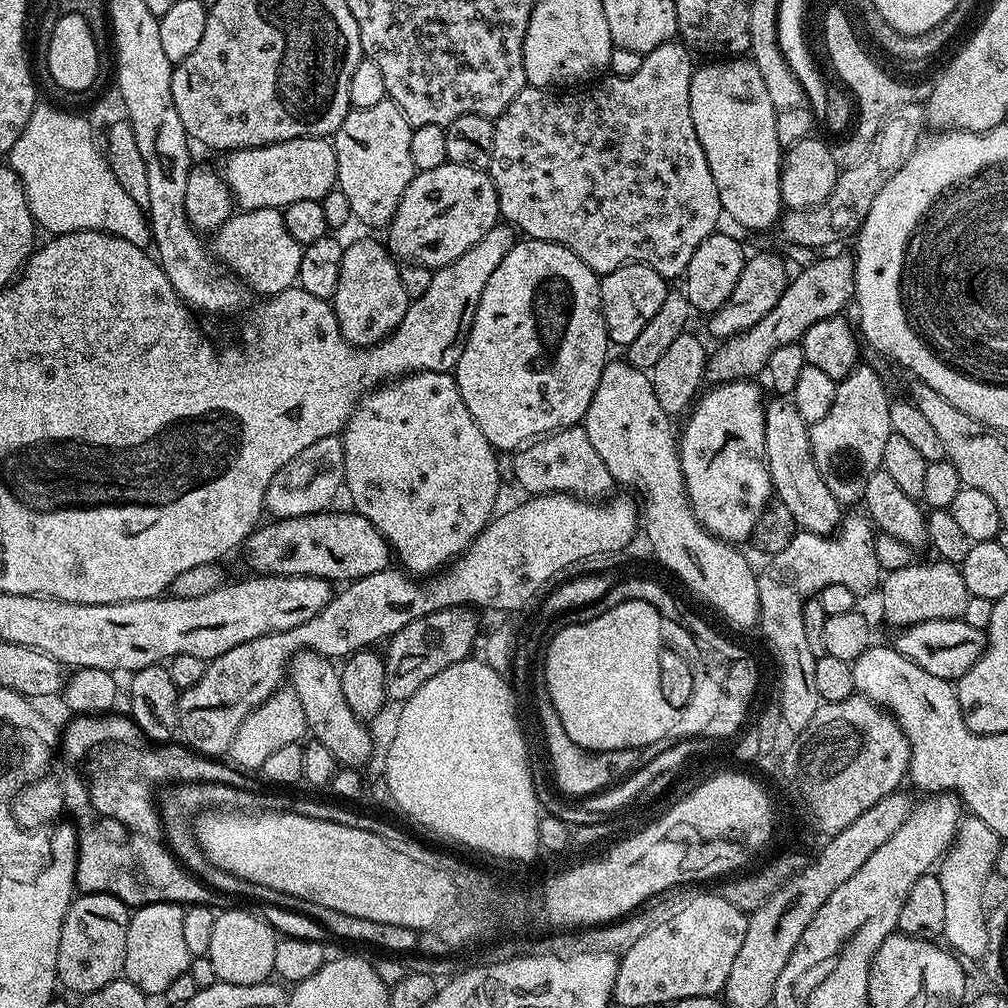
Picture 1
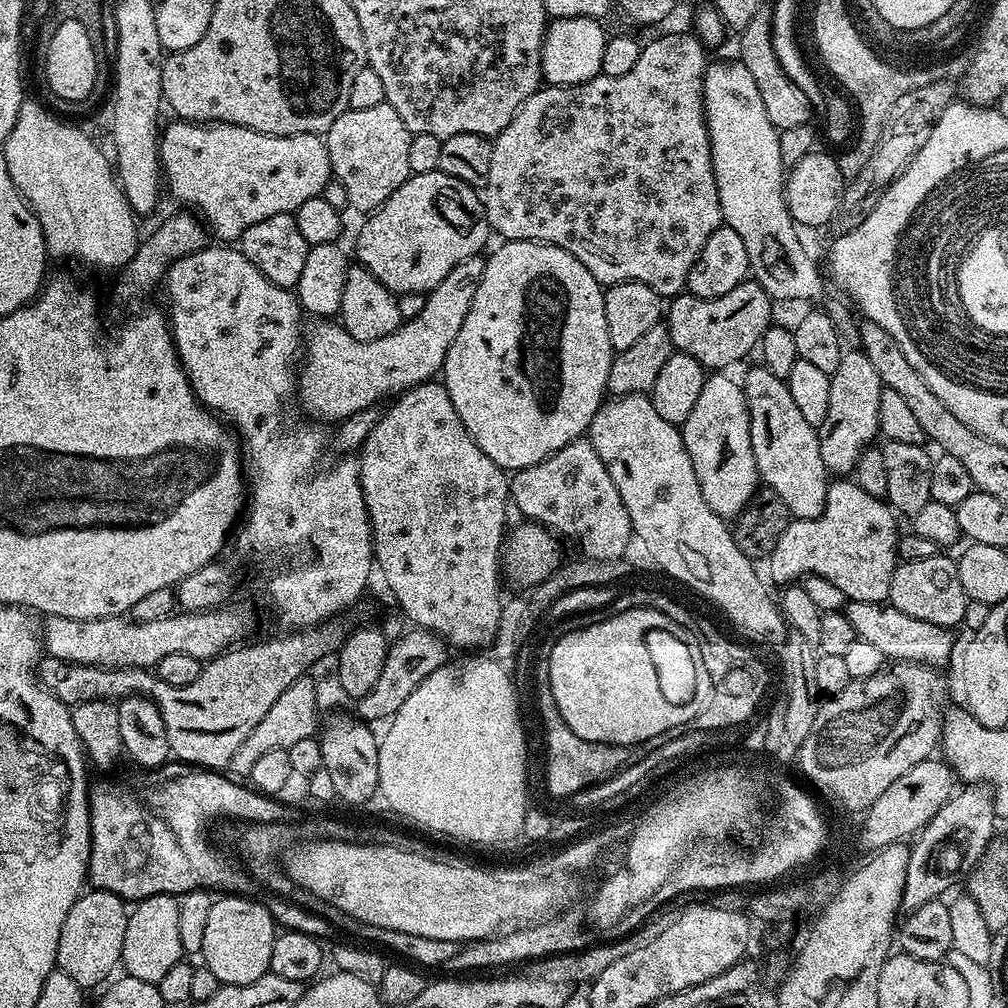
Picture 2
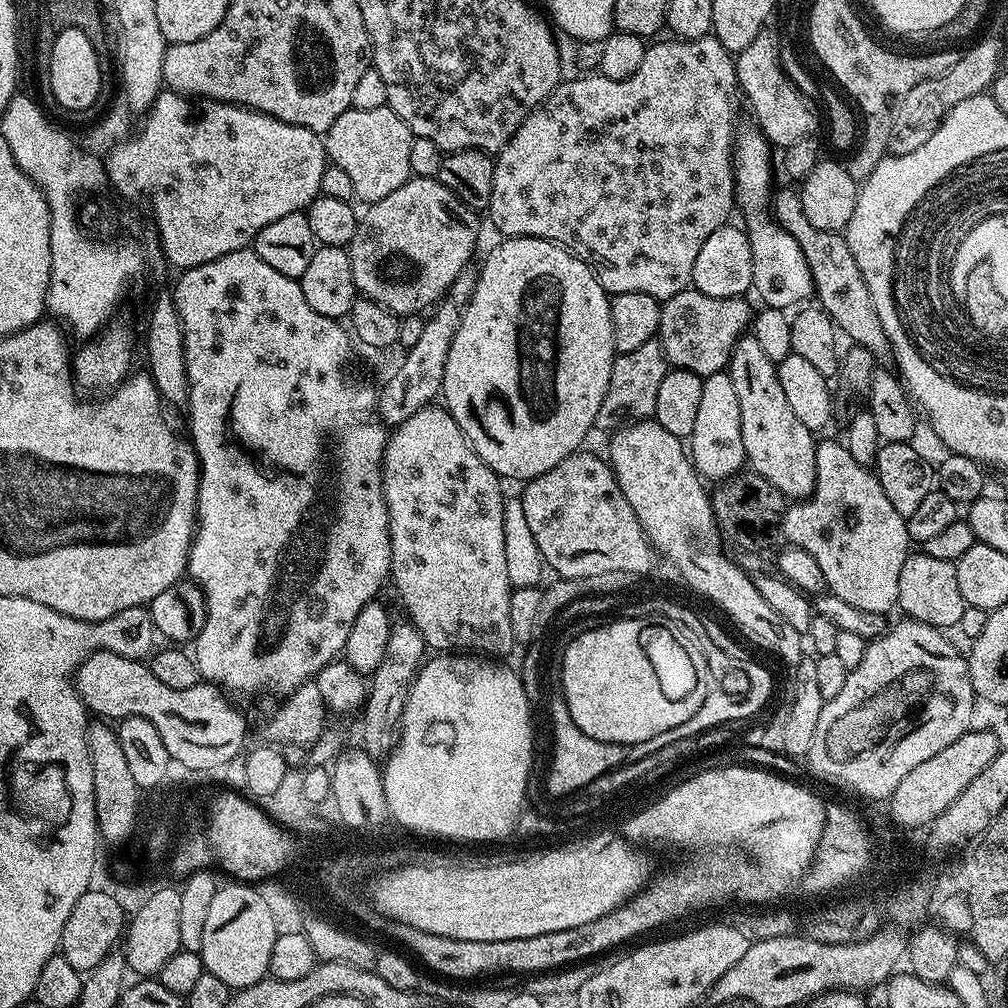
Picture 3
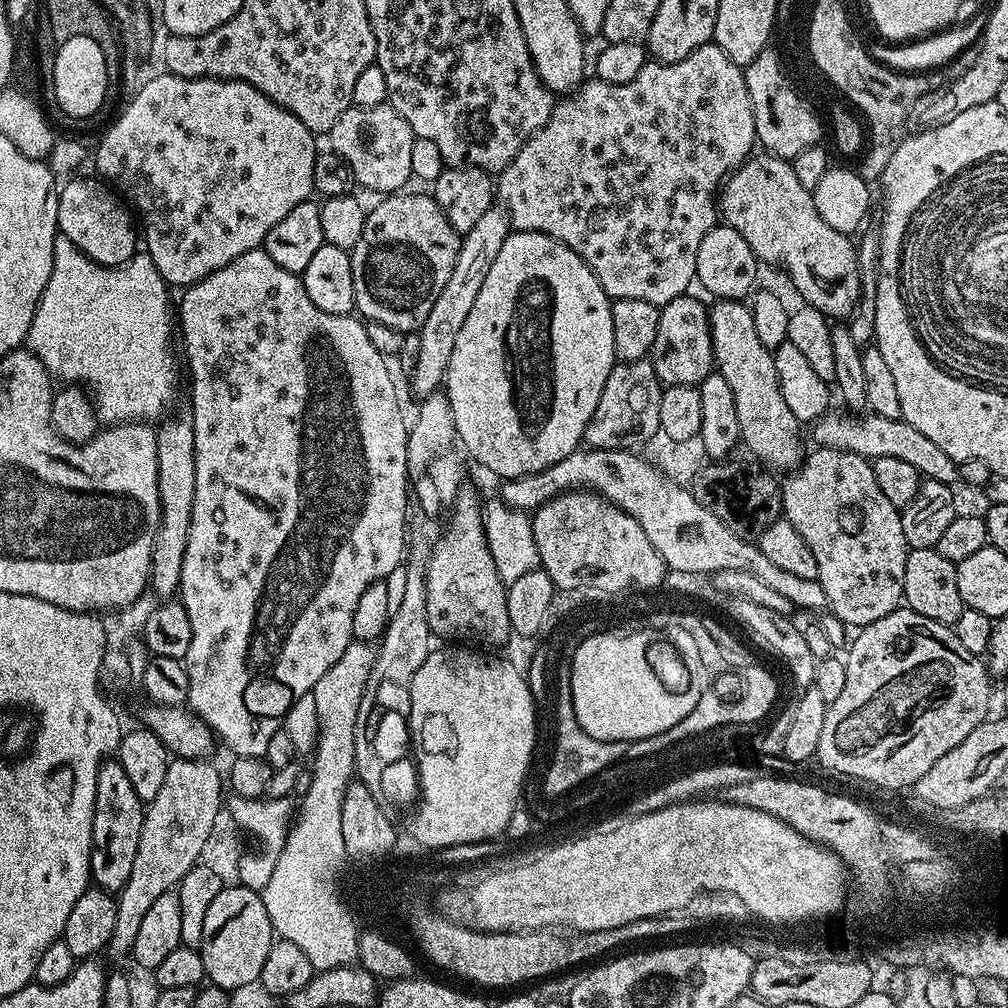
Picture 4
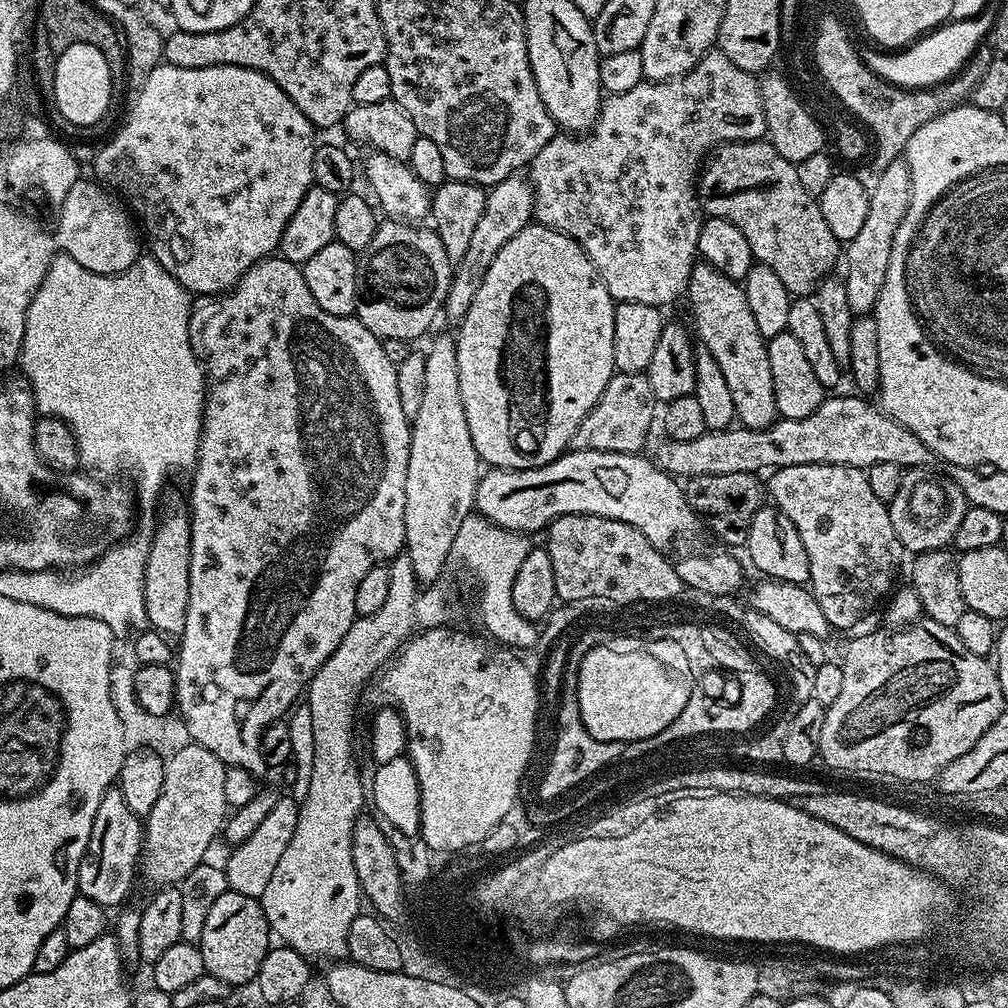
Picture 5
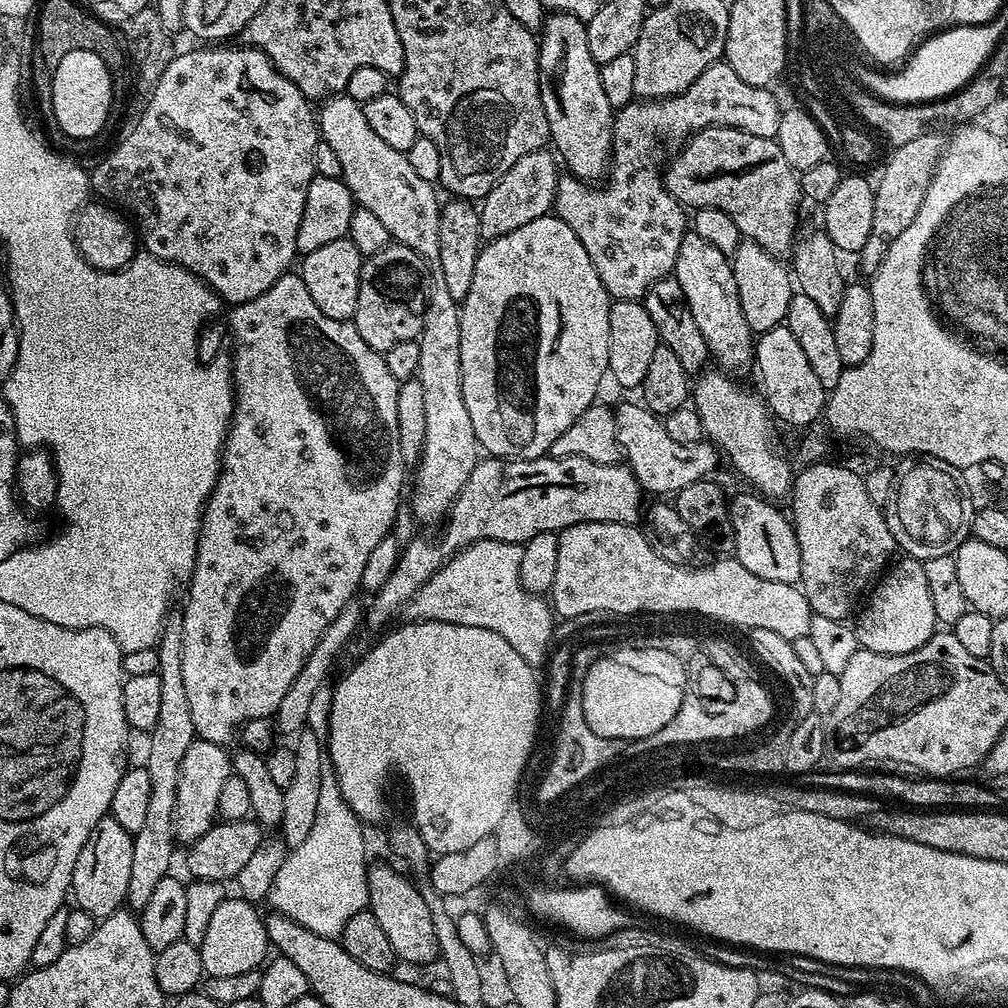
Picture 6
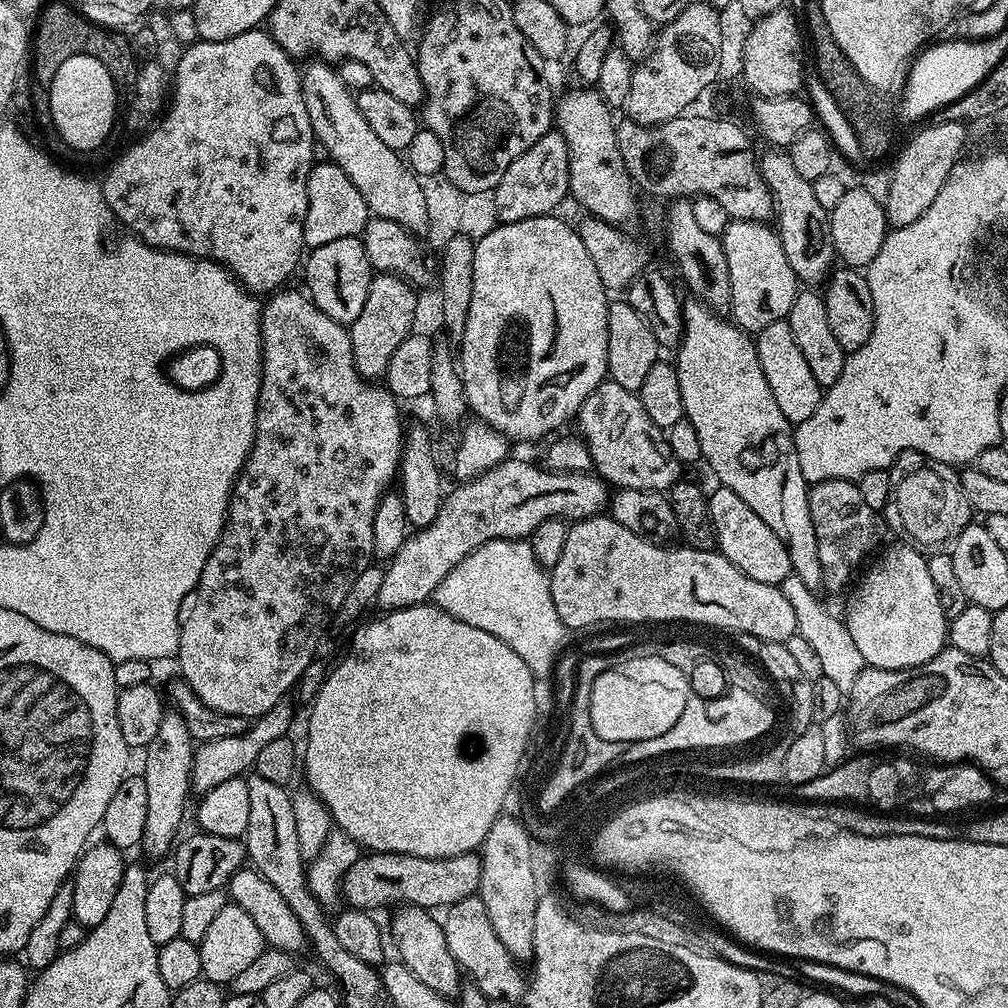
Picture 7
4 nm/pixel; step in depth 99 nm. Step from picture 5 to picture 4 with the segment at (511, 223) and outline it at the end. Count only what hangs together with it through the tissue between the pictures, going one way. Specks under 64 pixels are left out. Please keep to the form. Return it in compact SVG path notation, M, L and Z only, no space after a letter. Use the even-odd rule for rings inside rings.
M492 207L491 210L482 214L478 222L470 231L463 233L460 242L458 258L455 259L454 268L450 272L449 281L442 286L433 309L426 316L426 322L418 330L419 350L418 361L410 370L410 386L417 395L417 399L424 399L432 392L439 391L443 385L444 376L448 372L450 356L453 354L455 339L458 338L459 330L466 322L478 293L486 282L486 276L490 272L494 258L502 248L503 242L508 236L510 225L507 213L499 207Z

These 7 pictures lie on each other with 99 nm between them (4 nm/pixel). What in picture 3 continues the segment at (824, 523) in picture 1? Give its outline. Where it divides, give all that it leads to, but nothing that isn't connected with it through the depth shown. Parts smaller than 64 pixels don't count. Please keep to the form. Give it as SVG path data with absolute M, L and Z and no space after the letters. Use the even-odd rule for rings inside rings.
M751 334L741 336L736 343L736 348L728 360L727 374L734 382L734 390L738 393L738 410L742 410L742 446L746 464L751 471L757 472L770 486L778 486L778 490L789 501L804 500L814 490L816 485L816 445L817 437L802 421L794 415L786 394L778 382L776 373L777 361L768 357L758 346L756 339Z

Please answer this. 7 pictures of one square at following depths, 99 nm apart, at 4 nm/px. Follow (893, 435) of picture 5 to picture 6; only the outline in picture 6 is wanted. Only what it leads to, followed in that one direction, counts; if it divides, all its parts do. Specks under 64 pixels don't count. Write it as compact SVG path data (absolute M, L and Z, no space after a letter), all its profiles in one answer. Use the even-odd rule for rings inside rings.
M643 403L624 404L615 409L616 441L620 443L620 451L626 461L626 467L634 474L641 489L648 492L669 492L675 494L690 486L690 482L698 482L713 475L716 463L722 460L721 453L715 444L701 442L683 444L674 442L670 434L666 434L664 421L654 415Z

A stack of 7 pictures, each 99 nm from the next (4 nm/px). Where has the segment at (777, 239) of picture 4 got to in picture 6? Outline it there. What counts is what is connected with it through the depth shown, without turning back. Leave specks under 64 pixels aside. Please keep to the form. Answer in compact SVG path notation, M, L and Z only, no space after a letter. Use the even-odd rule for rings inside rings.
M704 128L695 132L684 141L680 152L672 161L667 161L666 171L663 173L664 186L671 196L685 209L717 208L726 210L730 218L738 226L741 237L763 241L764 228L792 228L796 224L796 207L802 204L800 181L796 169L786 162L782 150L777 146L775 139L750 134L740 128Z

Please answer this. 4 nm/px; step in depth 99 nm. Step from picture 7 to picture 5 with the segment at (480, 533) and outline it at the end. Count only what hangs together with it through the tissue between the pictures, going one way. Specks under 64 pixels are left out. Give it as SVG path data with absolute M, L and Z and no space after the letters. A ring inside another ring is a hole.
M569 450L554 462L537 468L492 468L481 475L476 491L475 511L490 522L511 532L521 534L543 533L548 525L566 514L586 514L610 518L634 526L655 548L667 549L667 544L688 536L698 525L698 517L686 502L681 481L662 471L644 454L631 452L603 452L602 450Z

